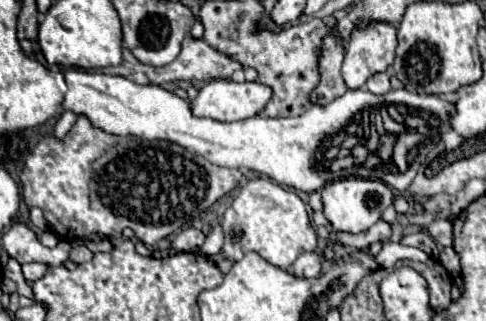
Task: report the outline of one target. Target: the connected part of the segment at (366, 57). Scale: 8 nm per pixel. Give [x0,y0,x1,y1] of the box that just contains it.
[342,22,396,88]

